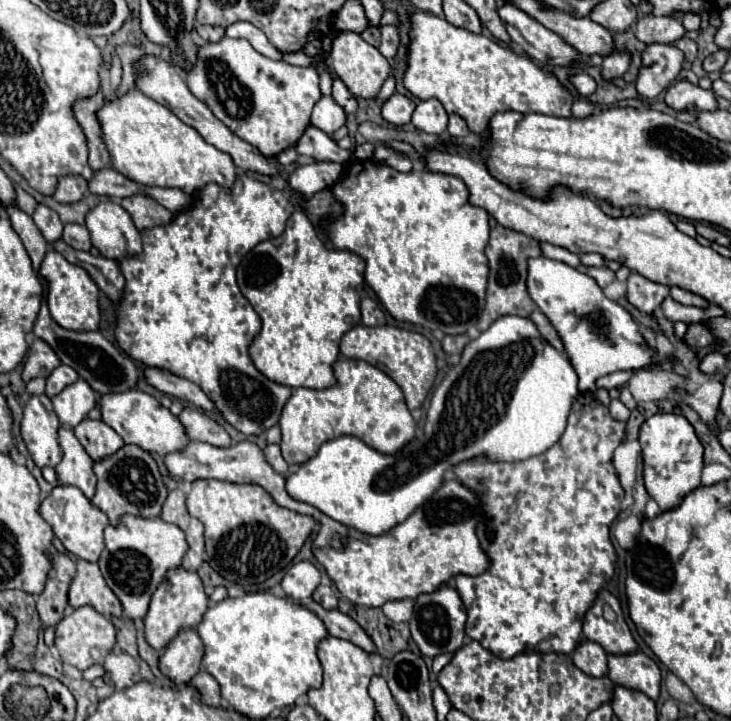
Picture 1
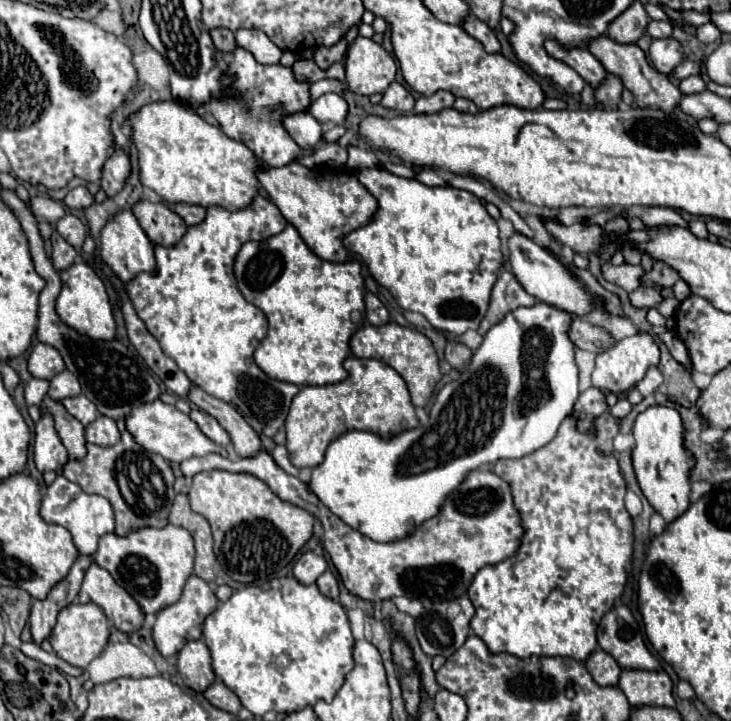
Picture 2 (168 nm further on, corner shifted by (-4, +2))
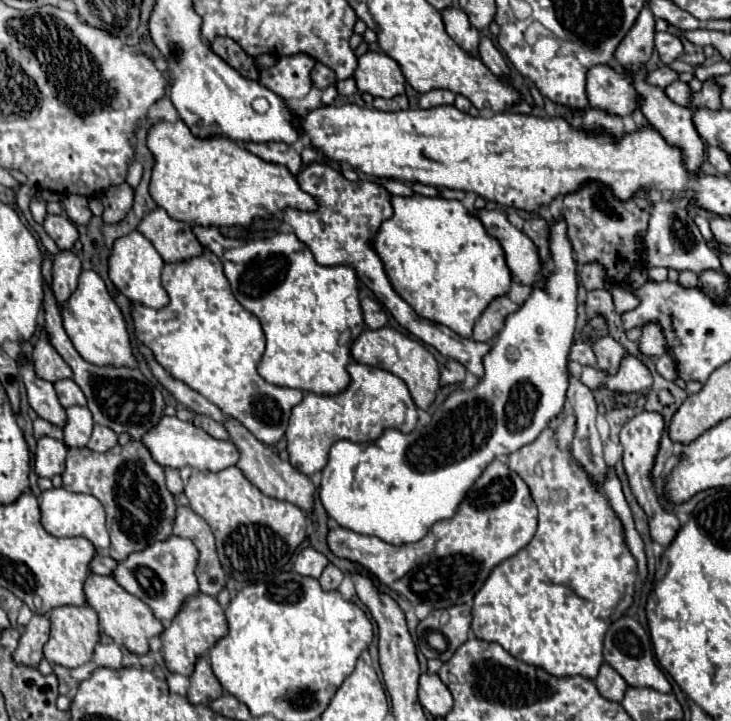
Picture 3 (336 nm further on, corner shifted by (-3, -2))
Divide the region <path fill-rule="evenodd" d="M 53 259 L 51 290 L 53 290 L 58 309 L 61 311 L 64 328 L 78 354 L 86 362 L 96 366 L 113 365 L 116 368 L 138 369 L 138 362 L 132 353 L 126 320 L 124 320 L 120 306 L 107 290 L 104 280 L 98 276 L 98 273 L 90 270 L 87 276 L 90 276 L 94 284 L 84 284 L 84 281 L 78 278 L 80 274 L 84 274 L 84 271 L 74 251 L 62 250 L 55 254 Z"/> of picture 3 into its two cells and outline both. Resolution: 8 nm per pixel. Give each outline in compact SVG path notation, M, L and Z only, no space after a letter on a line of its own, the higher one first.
M62 250L53 257L53 285L52 289L58 309L64 308L68 299L77 285L81 282L78 276L83 275L84 271L81 267L77 253L74 251Z
M90 270L87 276L90 276L90 280L94 284L79 282L74 294L60 310L64 328L74 344L74 348L82 359L96 366L113 365L116 368L138 369L138 362L132 353L130 334L126 328L127 323L120 306L114 301L98 273Z

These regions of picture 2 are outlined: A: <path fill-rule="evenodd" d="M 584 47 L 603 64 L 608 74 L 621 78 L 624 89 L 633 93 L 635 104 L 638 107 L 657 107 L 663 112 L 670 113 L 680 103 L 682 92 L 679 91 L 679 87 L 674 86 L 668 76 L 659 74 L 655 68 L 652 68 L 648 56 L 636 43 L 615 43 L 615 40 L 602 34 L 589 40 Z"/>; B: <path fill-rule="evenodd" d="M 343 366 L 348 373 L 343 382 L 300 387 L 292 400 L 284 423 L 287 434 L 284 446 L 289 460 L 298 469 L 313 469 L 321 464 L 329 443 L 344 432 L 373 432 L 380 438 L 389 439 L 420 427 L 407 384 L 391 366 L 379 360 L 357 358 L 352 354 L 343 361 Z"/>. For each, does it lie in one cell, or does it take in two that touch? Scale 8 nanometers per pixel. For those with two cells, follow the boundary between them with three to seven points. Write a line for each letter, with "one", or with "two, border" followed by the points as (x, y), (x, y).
A: one
B: one

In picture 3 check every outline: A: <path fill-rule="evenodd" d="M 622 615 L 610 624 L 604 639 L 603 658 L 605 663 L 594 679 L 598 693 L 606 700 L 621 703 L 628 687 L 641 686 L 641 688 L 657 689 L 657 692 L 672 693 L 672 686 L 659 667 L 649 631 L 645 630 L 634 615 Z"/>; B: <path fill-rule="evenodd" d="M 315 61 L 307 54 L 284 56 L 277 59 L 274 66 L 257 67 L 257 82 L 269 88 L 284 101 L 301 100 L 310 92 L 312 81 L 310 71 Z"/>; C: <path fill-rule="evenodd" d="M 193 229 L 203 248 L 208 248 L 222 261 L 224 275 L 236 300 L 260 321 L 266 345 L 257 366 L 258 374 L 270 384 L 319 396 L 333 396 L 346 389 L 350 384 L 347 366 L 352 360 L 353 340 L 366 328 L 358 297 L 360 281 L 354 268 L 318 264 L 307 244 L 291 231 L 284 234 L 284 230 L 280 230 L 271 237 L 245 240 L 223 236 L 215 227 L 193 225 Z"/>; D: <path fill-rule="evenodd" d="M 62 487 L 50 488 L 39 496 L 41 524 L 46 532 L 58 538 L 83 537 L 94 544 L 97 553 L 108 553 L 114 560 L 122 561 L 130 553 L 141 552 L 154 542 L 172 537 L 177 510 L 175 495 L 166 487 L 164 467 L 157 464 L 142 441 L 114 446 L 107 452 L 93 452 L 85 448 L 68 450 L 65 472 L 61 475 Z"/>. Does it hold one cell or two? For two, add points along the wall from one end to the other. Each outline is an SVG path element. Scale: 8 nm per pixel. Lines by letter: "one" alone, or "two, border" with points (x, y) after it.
A: two, border (605, 663), (618, 674), (629, 686)
B: one
C: one
D: two, border (62, 487), (76, 493), (89, 493), (99, 501), (104, 510), (109, 538), (108, 552)

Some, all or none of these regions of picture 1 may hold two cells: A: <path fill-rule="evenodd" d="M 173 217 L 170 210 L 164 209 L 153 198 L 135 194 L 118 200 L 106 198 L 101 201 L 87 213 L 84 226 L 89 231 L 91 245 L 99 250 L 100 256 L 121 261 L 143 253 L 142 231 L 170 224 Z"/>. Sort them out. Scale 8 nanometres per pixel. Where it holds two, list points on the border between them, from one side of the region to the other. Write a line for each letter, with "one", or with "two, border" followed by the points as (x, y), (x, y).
A: two, border (117, 200), (130, 215), (134, 225), (141, 231)

